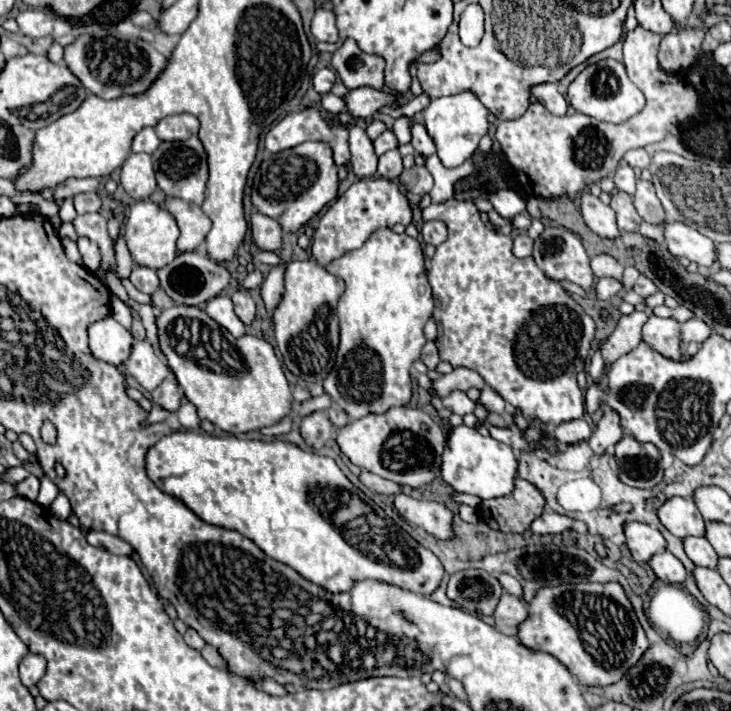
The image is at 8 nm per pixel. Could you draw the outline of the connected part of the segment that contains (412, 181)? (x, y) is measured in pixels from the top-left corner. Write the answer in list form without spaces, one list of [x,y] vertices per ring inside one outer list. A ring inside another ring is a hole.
[[[416,165],[412,169],[404,169],[404,173],[400,175],[400,183],[404,185],[406,191],[416,193],[416,195],[424,195],[432,187],[432,177],[424,167]]]

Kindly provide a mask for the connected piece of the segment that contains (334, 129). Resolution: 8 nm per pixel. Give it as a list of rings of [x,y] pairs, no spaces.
[[[314,107],[298,113],[288,113],[280,123],[276,123],[266,133],[266,151],[278,153],[296,147],[304,141],[328,143],[334,151],[336,165],[350,163],[348,131],[342,125],[334,125]]]

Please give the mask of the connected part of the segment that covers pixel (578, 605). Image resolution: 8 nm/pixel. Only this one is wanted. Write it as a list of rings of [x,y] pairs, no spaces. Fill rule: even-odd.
[[[574,583],[540,589],[530,603],[528,619],[520,625],[518,639],[534,651],[556,655],[584,687],[618,683],[650,647],[620,583]]]

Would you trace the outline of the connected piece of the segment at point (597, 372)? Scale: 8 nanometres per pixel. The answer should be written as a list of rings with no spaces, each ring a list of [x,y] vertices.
[[[596,351],[596,353],[592,355],[590,373],[592,373],[592,379],[594,379],[594,383],[602,383],[602,377],[604,377],[604,361],[602,361],[602,355],[600,355],[600,351]]]

